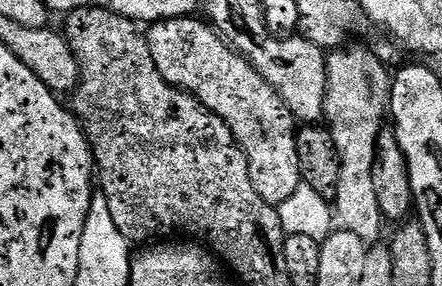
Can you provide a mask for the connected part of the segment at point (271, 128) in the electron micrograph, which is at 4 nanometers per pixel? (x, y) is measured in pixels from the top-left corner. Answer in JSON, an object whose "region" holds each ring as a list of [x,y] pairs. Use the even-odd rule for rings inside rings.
{"region":[[[198,16],[165,19],[146,30],[149,55],[170,85],[183,89],[227,122],[249,163],[253,191],[265,203],[278,206],[301,184],[297,163],[297,122],[277,91],[245,57],[232,49],[206,20]]]}

